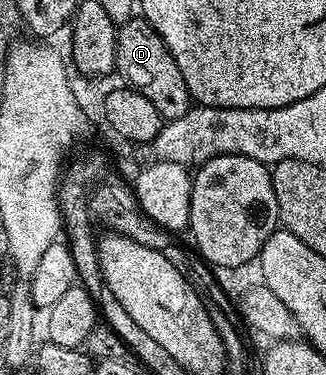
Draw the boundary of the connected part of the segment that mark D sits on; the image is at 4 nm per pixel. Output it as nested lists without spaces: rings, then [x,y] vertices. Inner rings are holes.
[[[142,17],[119,24],[116,32],[116,71],[127,86],[142,93],[146,101],[154,104],[161,120],[186,117],[194,105],[192,94],[186,89],[186,81],[182,81],[182,69],[178,69],[178,61],[174,61],[166,41],[162,41],[159,33]]]

